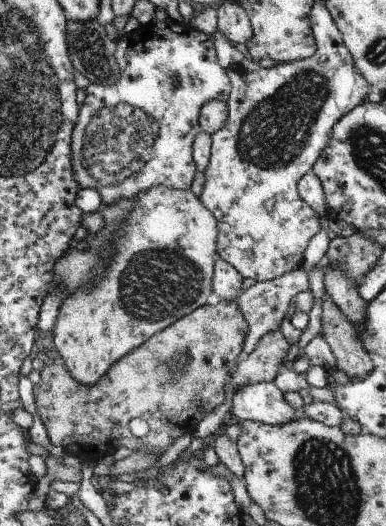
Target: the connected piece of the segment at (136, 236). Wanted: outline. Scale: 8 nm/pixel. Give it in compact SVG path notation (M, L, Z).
M158 185L140 194L126 224L115 233L116 254L105 275L93 287L84 287L62 302L53 330L53 342L63 366L77 382L94 386L123 356L147 343L154 335L207 304L218 238L216 217L190 189Z

